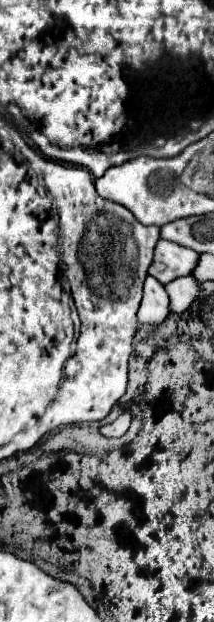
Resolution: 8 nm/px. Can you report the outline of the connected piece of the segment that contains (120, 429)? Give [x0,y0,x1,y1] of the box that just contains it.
[100,413,132,437]

